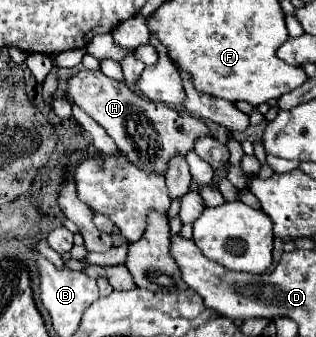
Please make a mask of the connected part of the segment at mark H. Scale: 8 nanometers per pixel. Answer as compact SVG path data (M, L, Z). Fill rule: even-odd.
M82 70L68 82L66 98L76 102L90 118L94 118L130 164L144 172L166 174L168 162L174 156L186 156L194 150L200 136L210 136L208 126L182 108L170 108L158 102L146 102L140 94L130 90L124 82L104 76L100 70Z

